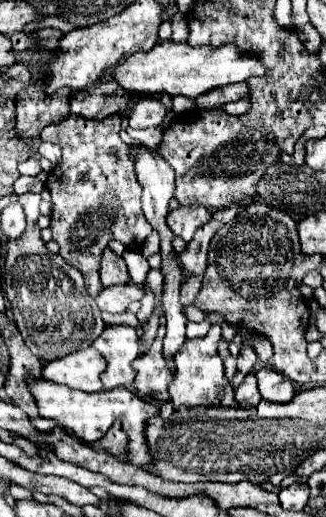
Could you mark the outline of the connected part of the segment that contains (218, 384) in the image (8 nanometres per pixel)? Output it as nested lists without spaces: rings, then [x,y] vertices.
[[[214,324],[214,328],[210,328],[206,338],[186,340],[182,344],[182,348],[178,350],[178,356],[174,356],[176,372],[174,372],[174,380],[172,380],[172,384],[168,388],[174,406],[193,408],[220,405],[228,409],[238,406],[234,398],[234,389],[224,376],[224,366],[222,366],[222,360],[218,356],[218,350],[216,350],[218,340],[220,340],[220,326]]]

